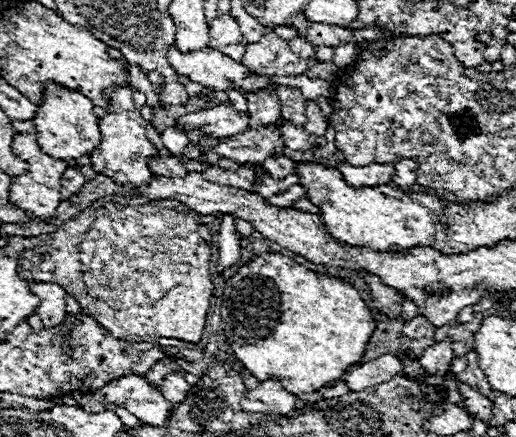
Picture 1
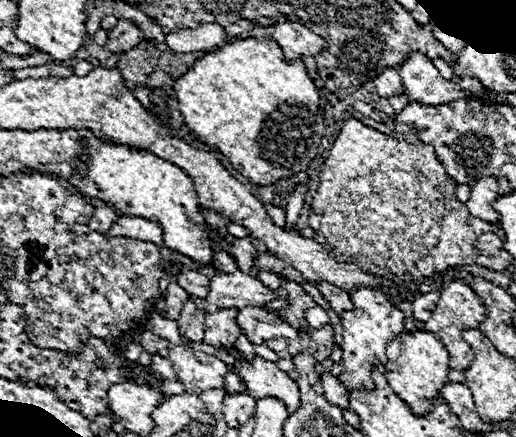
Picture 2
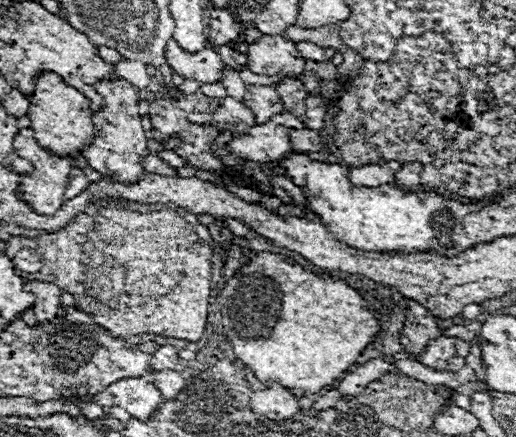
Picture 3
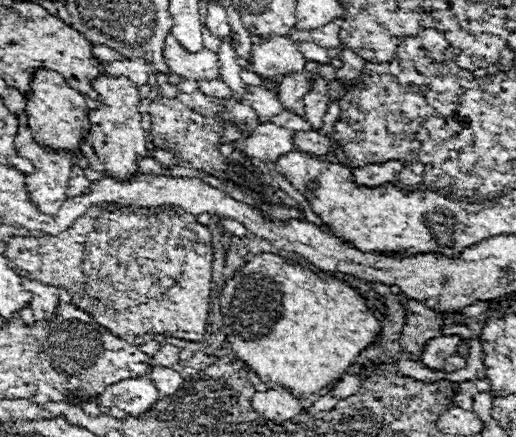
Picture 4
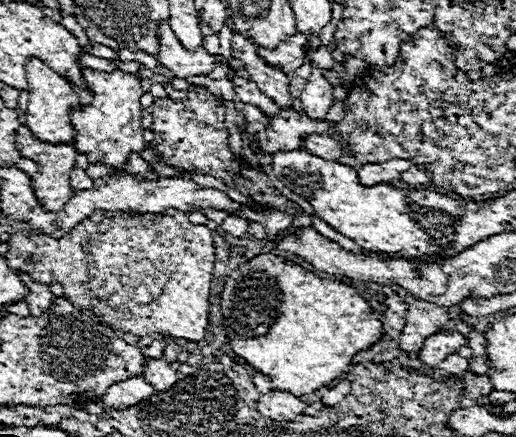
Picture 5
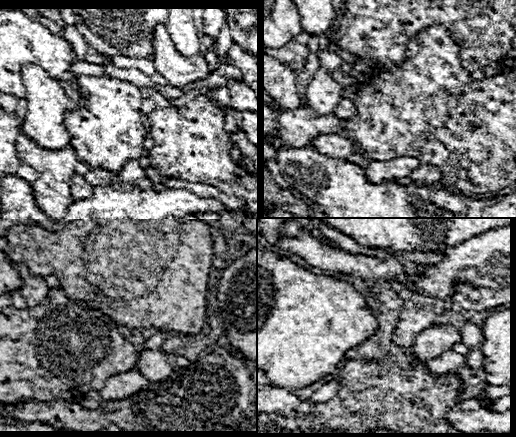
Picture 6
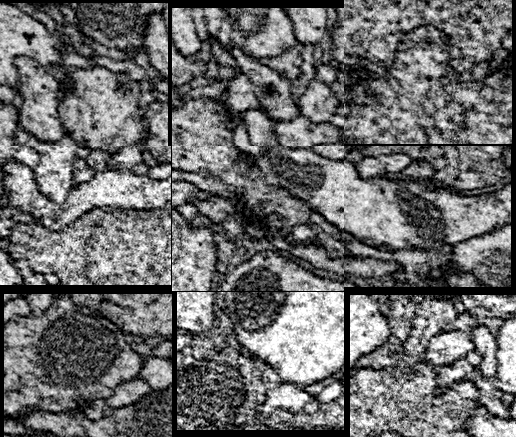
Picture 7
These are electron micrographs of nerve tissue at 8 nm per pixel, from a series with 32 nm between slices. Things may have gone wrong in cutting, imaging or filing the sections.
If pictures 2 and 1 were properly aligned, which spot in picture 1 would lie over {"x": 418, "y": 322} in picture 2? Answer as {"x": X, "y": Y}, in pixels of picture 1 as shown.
{"x": 75, "y": 165}

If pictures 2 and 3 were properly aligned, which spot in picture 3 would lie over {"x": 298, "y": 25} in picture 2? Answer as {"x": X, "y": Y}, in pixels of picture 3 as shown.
{"x": 275, "y": 415}

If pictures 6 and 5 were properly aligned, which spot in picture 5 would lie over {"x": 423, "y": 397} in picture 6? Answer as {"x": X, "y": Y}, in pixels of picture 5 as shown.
{"x": 429, "y": 402}

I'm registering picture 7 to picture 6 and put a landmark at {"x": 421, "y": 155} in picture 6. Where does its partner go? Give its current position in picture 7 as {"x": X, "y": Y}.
{"x": 410, "y": 152}

